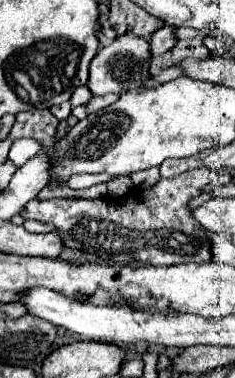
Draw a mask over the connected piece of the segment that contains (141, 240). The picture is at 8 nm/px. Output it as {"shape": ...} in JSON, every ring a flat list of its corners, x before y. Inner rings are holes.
{"shape":[[194,168,192,172,184,172,174,178,160,178,148,190,132,188,120,200,64,200,64,198,50,198,50,200,32,200,20,212,22,218,34,218,40,222,50,222,58,228,58,234,68,248,76,248,88,254,102,258,104,262,116,264,152,264,152,266,170,266,170,264,184,264,184,262,210,262,212,258,212,242,202,226,192,218,192,210,186,206,190,198,198,196,204,186,210,184,210,170,208,168]]}

